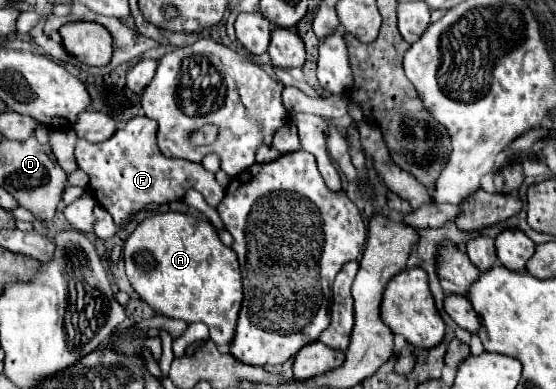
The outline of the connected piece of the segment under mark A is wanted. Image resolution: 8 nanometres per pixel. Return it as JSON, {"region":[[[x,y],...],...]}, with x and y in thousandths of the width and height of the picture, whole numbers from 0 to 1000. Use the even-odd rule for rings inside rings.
{"region":[[[279,548],[257,563],[243,594],[228,609],[221,635],[221,666],[225,666],[225,697],[232,712],[236,738],[246,748],[246,758],[286,810],[326,820],[333,830],[362,825],[376,841],[379,877],[387,887],[415,887],[430,794],[437,774],[437,738],[433,738],[433,692],[426,656],[415,635],[405,635],[387,584],[372,563],[354,563],[333,548]]]}

